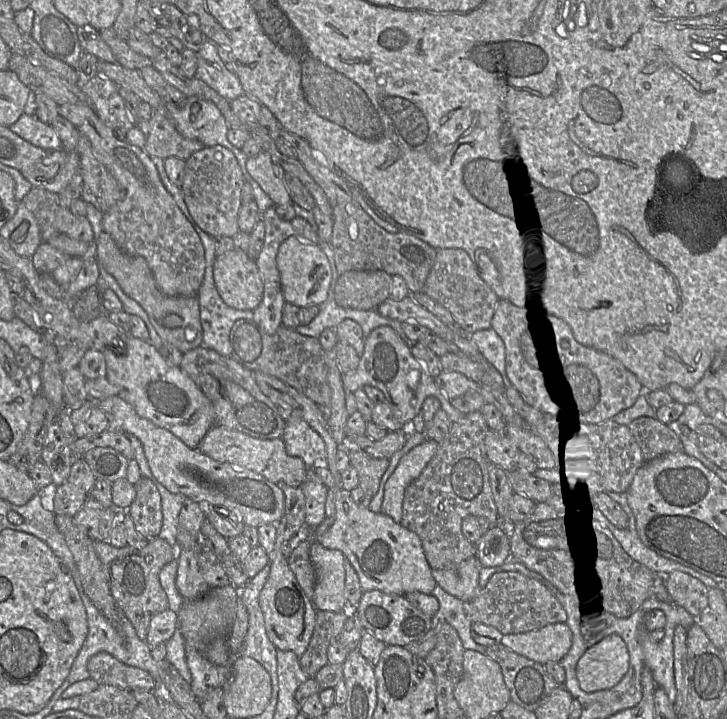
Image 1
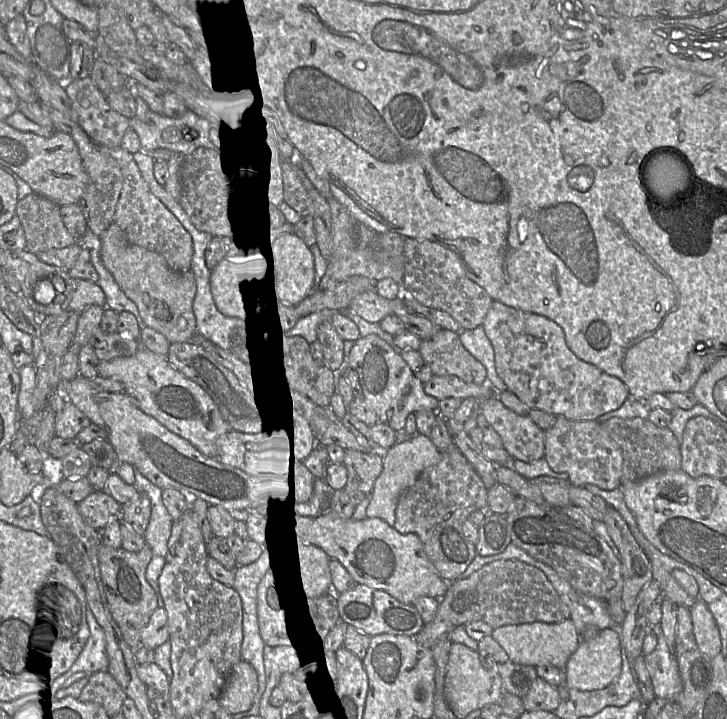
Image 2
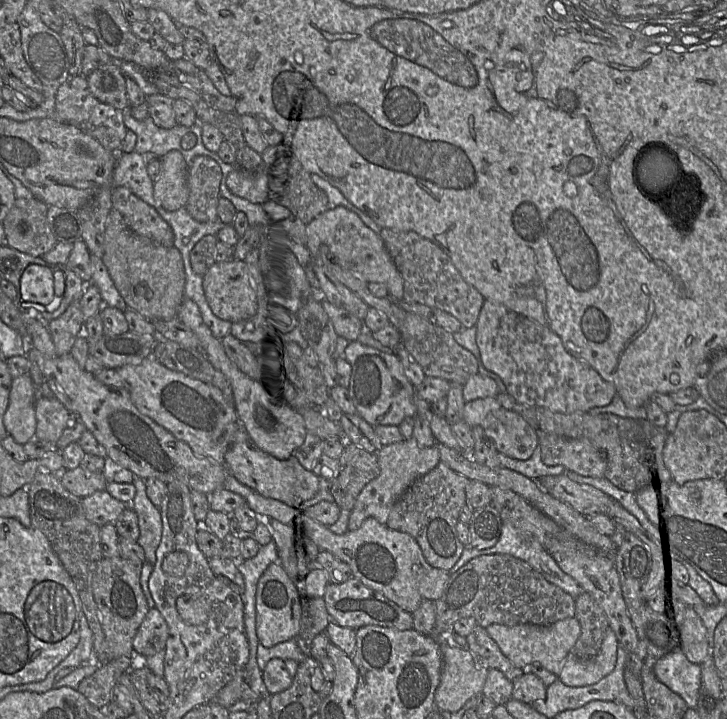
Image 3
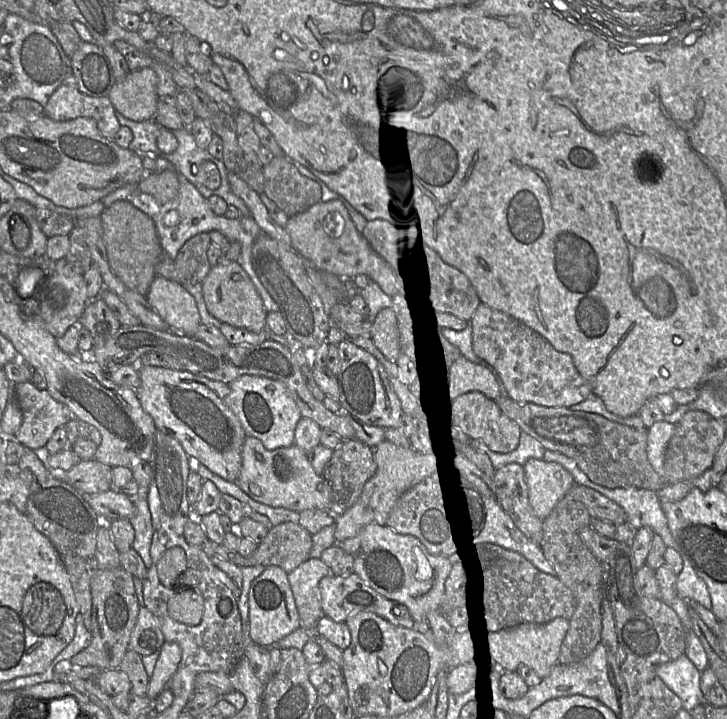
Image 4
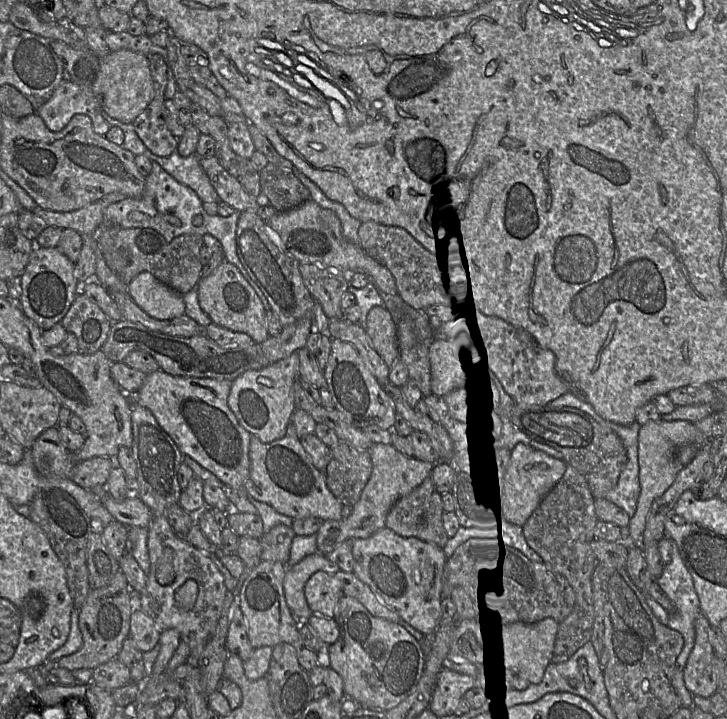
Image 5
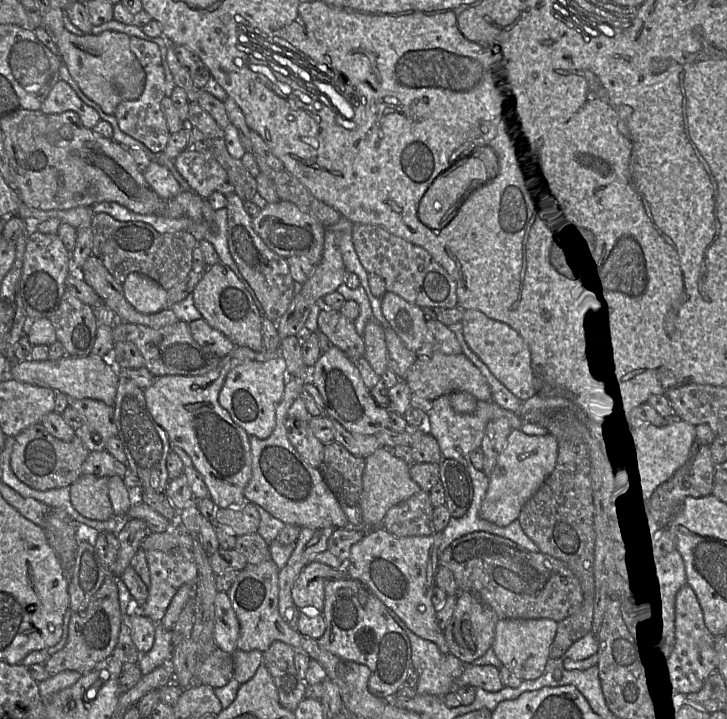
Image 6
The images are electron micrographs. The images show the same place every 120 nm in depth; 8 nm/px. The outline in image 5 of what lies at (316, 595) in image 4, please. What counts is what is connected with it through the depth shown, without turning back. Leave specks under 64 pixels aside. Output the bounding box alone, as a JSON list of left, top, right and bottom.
[284,553,340,624]

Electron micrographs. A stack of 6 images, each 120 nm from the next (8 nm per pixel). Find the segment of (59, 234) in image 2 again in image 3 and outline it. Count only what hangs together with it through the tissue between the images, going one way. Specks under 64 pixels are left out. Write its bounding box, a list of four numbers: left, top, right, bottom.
[2,198,58,257]

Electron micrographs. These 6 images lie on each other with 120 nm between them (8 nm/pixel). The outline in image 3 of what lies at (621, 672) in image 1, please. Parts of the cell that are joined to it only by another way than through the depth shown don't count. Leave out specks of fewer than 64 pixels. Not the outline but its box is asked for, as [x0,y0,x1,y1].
[558,628,618,687]

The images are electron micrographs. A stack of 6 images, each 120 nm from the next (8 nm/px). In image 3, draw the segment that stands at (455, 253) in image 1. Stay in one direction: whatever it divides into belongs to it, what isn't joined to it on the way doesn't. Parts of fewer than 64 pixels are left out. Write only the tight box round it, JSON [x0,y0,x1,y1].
[378,228,485,328]

